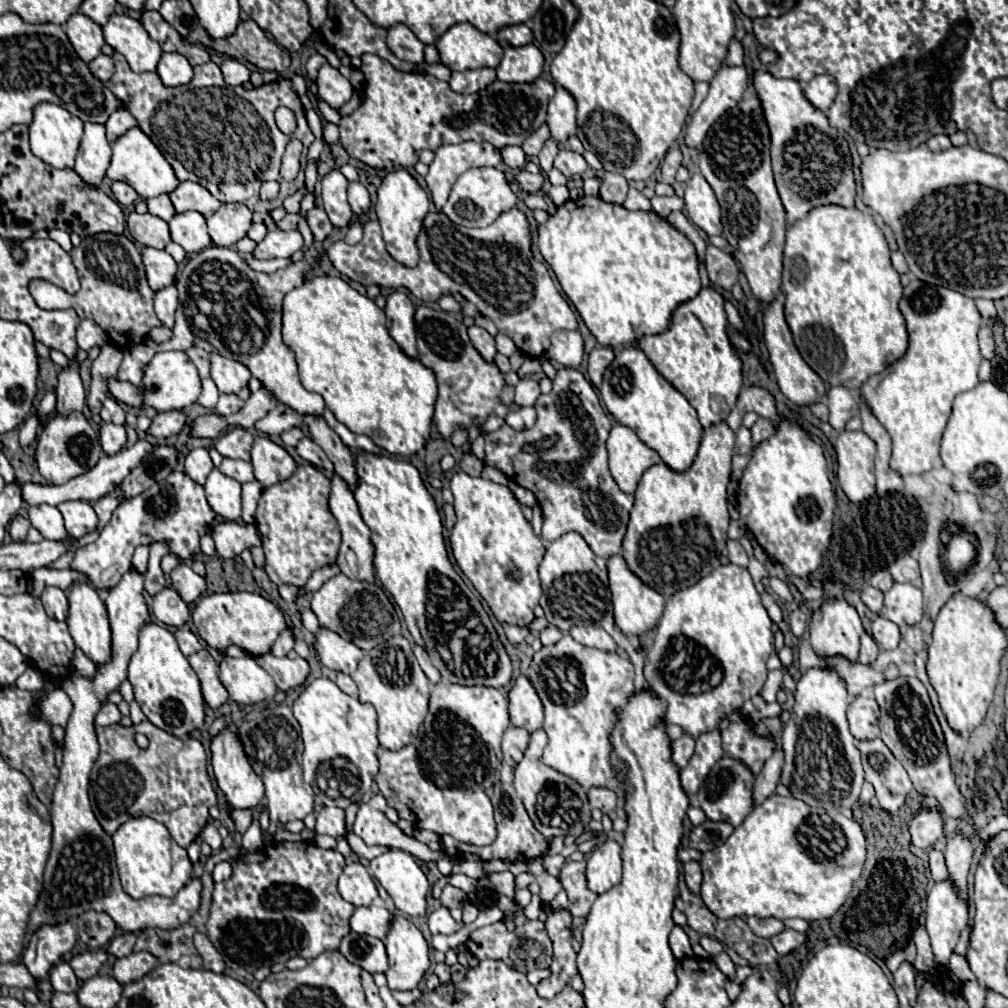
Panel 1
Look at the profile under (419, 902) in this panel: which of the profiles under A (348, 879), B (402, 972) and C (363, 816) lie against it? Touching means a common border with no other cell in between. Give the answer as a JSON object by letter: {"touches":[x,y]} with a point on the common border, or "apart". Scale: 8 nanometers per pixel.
{"A":{"touches":[372,876]},"B":{"touches":[400,912]},"C":{"touches":[407,852]}}

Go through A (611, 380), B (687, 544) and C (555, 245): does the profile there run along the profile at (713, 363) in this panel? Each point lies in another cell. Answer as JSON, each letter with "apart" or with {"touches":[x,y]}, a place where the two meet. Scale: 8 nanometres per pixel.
{"A":{"touches":[671,384]},"B":{"touches":[714,423]},"C":{"touches":[669,319]}}

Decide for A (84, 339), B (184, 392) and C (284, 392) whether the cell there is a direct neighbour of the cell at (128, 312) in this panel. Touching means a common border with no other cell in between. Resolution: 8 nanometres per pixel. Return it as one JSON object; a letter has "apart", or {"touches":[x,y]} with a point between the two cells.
{"A":{"touches":[99,325]},"B":"apart","C":{"touches":[136,344]}}

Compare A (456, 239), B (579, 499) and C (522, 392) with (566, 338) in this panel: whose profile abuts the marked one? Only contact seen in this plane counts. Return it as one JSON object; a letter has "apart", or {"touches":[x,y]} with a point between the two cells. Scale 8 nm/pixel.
{"A":{"touches":[558,330]},"B":{"touches":[568,366]},"C":"apart"}

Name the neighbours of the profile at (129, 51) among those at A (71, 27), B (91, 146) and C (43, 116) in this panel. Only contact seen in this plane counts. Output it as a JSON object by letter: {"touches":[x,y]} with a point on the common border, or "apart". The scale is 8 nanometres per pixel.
{"A":{"touches":[102,33]},"B":"apart","C":"apart"}

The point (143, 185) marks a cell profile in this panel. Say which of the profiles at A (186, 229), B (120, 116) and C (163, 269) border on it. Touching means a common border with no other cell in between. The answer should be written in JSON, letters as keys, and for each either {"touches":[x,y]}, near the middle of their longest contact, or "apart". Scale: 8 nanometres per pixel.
{"A":"apart","B":{"touches":[123,133]},"C":"apart"}

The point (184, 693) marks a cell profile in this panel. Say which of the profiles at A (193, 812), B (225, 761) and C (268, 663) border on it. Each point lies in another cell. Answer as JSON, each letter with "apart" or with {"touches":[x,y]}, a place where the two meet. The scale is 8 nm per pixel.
{"A":{"touches":[168,732]},"B":"apart","C":"apart"}

